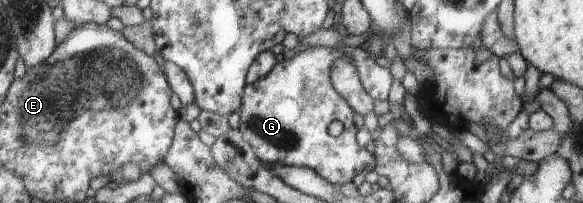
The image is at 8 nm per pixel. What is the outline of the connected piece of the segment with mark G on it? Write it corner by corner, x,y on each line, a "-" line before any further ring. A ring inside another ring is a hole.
338,45
335,48
324,46
308,48
292,59
277,62
267,77
255,83
247,84
243,105
238,110
240,115
238,129
263,164
305,166
311,168
314,172
318,172
320,176
323,176
323,179
329,180
332,184
341,185
349,183
357,173
367,174
375,169
375,157
365,147
359,147
359,143
355,139
357,127
353,123
354,108
345,103
346,99
334,90
333,81
330,79
333,63
345,56
355,64
364,91
374,100
388,99
393,81
389,68
379,66
375,62
376,57
371,55
368,50
343,45
-
332,121
341,121
344,125
342,133
337,137
331,136
329,130
327,130

